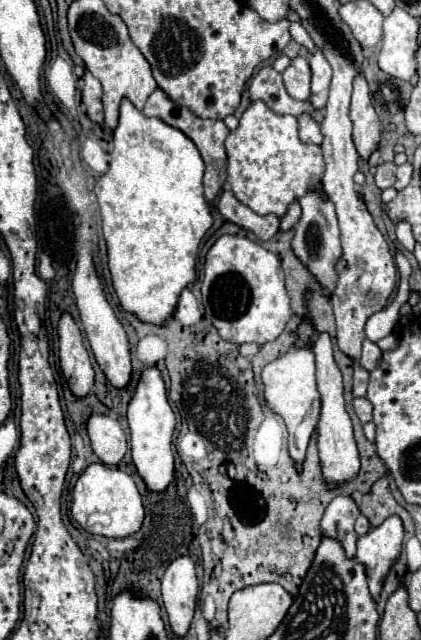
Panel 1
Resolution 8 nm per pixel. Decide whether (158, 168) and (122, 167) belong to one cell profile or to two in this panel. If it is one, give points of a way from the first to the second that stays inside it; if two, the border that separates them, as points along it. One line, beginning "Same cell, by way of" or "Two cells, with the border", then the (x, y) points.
Same cell, by way of (137, 181)

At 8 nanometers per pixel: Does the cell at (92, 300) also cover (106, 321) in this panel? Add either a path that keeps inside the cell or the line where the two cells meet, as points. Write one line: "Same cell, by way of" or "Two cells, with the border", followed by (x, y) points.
Same cell, by way of (101, 311)

